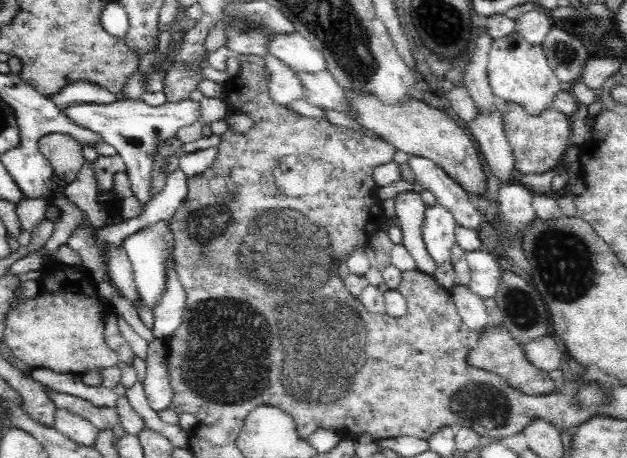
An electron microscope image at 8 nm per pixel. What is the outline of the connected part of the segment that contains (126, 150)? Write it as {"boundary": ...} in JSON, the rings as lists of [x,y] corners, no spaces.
{"boundary":[[[190,97],[181,99],[179,103],[165,102],[157,107],[147,105],[141,99],[125,99],[115,100],[111,105],[73,103],[61,110],[77,124],[96,132],[101,140],[117,150],[126,165],[132,195],[141,205],[145,205],[152,198],[151,171],[157,151],[167,146],[169,139],[176,137],[180,127],[191,125],[200,118],[199,104],[197,101],[191,101]]]}

